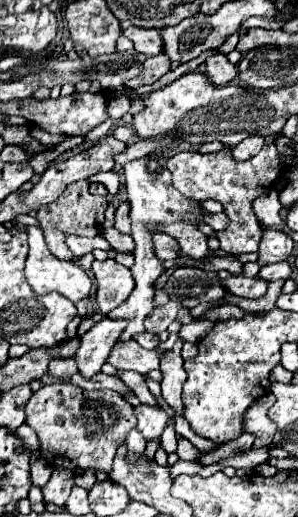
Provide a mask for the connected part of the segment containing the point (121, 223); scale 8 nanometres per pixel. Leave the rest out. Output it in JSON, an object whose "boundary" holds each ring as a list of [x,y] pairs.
{"boundary":[[[122,201],[122,205],[116,209],[114,227],[122,233],[130,233],[130,229],[128,229],[128,203],[126,201]]]}

